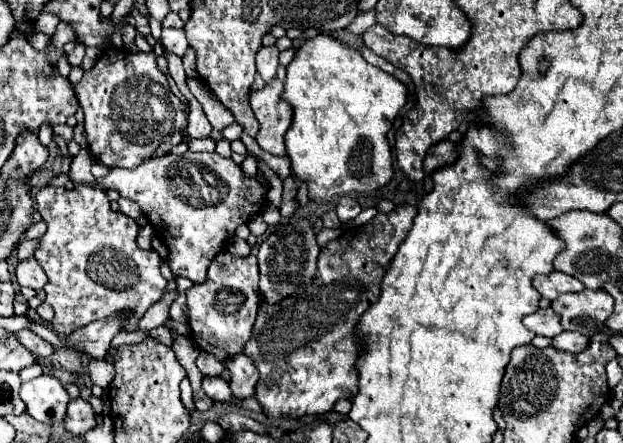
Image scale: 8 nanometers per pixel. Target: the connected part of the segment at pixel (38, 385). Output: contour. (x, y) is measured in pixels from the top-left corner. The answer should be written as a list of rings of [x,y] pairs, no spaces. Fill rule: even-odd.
[[[40,375],[28,383],[22,383],[20,399],[26,403],[26,411],[42,423],[60,423],[66,415],[70,401],[62,383],[52,375]]]

